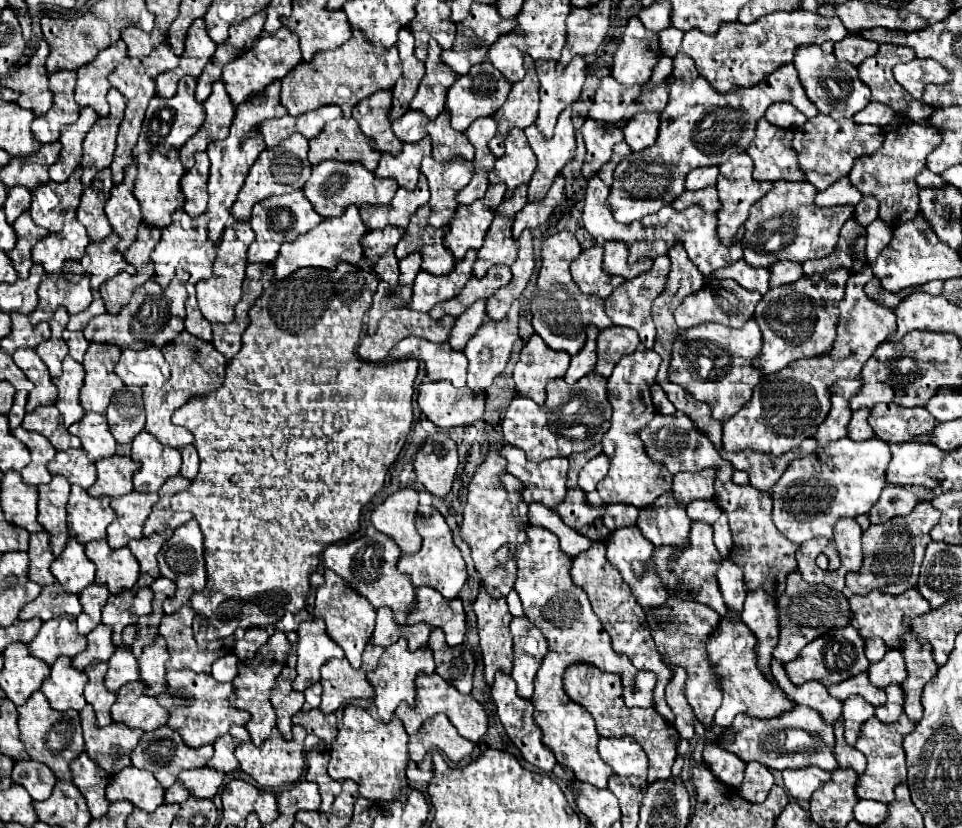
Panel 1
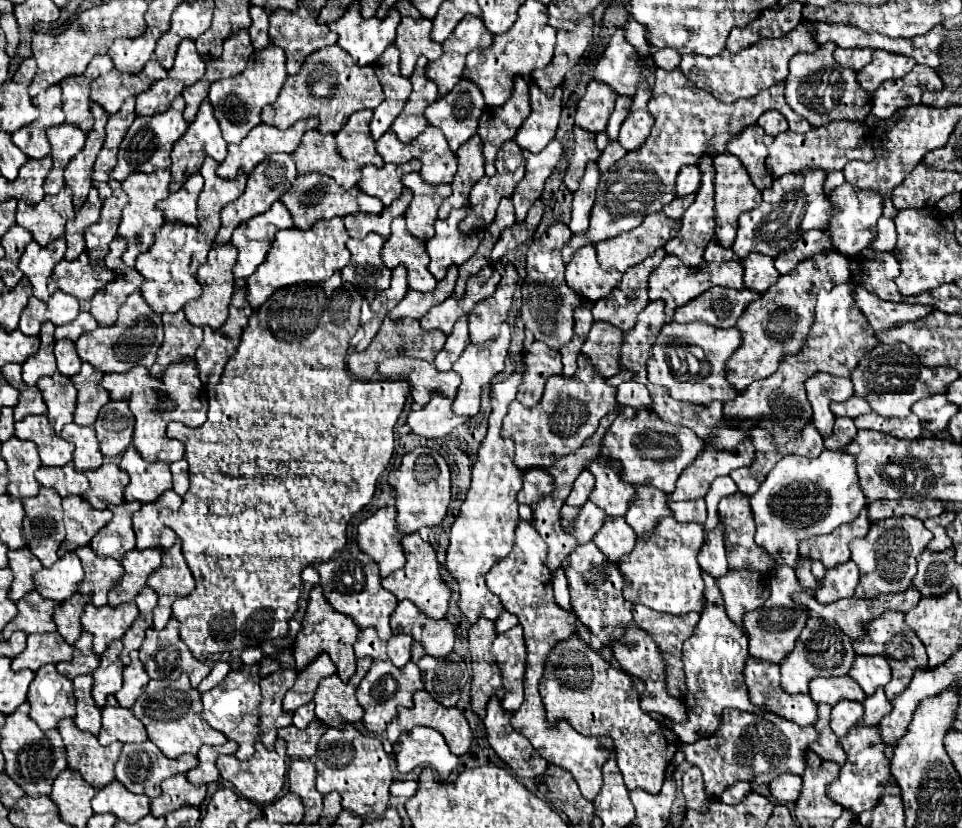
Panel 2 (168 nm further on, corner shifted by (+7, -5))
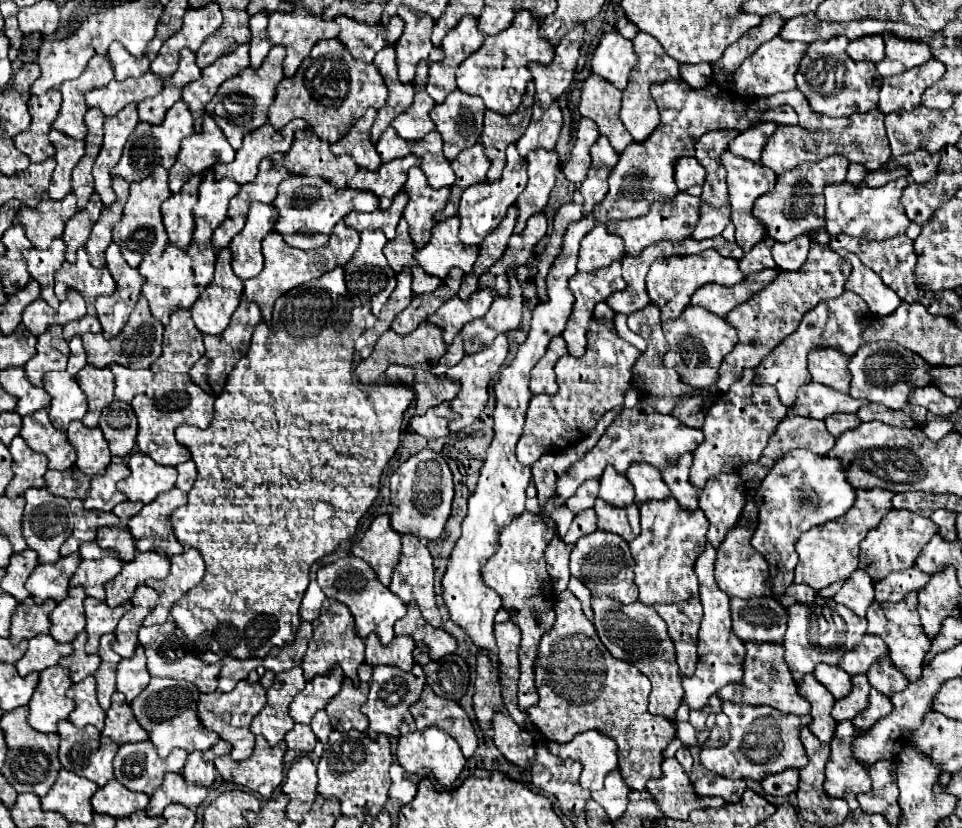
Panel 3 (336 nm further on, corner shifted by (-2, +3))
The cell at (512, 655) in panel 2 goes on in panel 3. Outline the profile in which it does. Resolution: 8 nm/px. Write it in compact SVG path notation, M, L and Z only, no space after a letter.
M513 622L495 624L495 638L499 646L499 664L503 678L503 702L509 716L525 726L525 716L517 708L517 684L519 684L519 644L521 632Z

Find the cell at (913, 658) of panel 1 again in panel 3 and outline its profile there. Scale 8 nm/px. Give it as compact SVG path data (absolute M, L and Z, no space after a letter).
M911 592L907 594L903 600L889 604L889 602L875 602L871 604L871 608L867 610L867 634L879 636L887 648L889 648L889 656L891 662L895 664L895 668L899 668L899 672L905 674L905 678L909 682L919 680L921 676L921 666L923 666L923 658L927 656L927 648L931 648L929 638L923 632L923 626L919 622L919 614L917 614L917 594Z

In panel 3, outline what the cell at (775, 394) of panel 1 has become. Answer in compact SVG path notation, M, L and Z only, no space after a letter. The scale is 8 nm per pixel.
M845 290L837 298L823 300L823 304L817 304L811 312L807 312L807 316L803 316L799 328L791 336L787 336L783 340L783 344L779 344L775 348L775 352L771 352L771 356L767 356L767 360L763 360L763 364L757 368L759 372L755 372L755 380L759 380L759 384L775 386L783 404L787 408L791 408L791 404L795 404L797 390L803 384L811 382L811 374L807 368L809 352L815 348L835 348L835 350L843 352L845 356L853 356L865 344L863 330L867 328L869 322L871 322L871 312L869 312L867 304L853 292Z

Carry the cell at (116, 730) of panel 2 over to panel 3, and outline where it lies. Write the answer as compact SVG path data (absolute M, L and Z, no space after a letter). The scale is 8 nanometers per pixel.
M121 692L113 694L113 702L111 702L111 708L107 710L101 740L103 742L115 742L115 744L149 740L147 730L135 720L131 706L123 700Z

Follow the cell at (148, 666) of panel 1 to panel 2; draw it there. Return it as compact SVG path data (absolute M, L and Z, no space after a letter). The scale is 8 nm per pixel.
M136 650L130 652L130 660L132 660L132 662L124 668L124 684L122 684L122 688L114 694L116 700L118 700L118 704L120 704L122 708L132 708L134 700L144 692L146 684L150 682L146 670L142 668L142 662L138 660L138 652L136 652Z

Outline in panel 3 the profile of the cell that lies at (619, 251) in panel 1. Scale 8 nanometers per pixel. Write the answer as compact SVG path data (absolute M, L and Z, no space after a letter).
M679 192L675 200L671 202L661 202L661 204L653 204L651 212L647 216L641 218L633 218L633 220L613 220L607 224L607 230L619 238L623 238L625 242L625 252L635 256L639 254L643 248L647 248L649 244L661 242L661 240L683 240L689 238L689 234L695 228L695 222L699 220L699 198L689 196L685 192Z

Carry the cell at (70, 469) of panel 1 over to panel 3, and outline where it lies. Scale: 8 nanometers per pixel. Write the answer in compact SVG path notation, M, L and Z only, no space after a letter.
M71 468L71 470L47 470L45 472L45 482L47 482L47 490L55 496L63 496L63 498L85 498L91 486L91 478L81 474L79 470Z

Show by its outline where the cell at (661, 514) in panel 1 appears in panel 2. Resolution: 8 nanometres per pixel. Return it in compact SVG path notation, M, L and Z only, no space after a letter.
M634 484L634 488L636 496L630 502L626 522L638 536L642 536L642 532L650 532L650 528L654 528L658 518L670 516L670 508L666 504L668 494L658 492L658 488L650 488L646 484Z

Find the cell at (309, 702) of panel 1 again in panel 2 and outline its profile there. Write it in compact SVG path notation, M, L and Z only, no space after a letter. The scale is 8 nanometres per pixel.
M310 702L310 704L306 704L306 706L300 706L300 708L294 712L294 724L304 726L304 728L308 728L308 724L310 724L314 718L316 718L316 714L314 714L314 702Z

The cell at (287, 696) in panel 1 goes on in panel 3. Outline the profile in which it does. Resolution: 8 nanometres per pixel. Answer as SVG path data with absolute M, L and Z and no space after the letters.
M301 666L279 672L275 676L273 686L267 692L265 708L251 722L251 730L255 734L265 736L265 740L271 746L281 742L283 736L295 724L289 716L289 704L291 704L293 696L303 690L303 686L305 686L305 678L303 678Z

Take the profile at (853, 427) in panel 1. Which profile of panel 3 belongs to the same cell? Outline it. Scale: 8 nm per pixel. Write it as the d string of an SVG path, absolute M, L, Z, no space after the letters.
M831 414L825 418L825 426L835 438L839 438L847 430L859 428L859 424L861 420L857 418L857 414Z

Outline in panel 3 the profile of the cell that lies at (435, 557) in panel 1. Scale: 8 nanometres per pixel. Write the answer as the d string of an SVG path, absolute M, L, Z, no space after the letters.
M401 536L401 544L403 544L401 560L399 560L399 564L393 570L389 590L393 594L397 594L405 604L415 600L419 604L419 608L421 608L423 618L431 626L439 628L441 626L441 614L439 614L439 606L437 606L437 598L435 598L435 566L433 566L433 556L427 550L427 546L423 546L419 542L417 536Z

